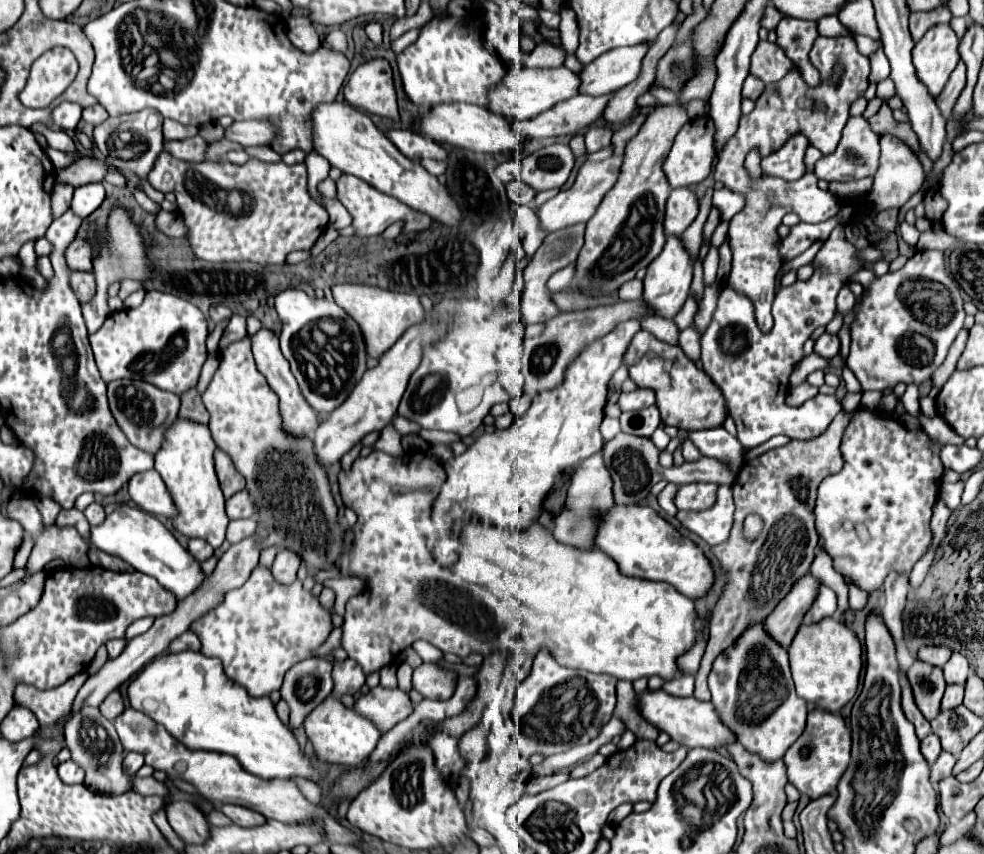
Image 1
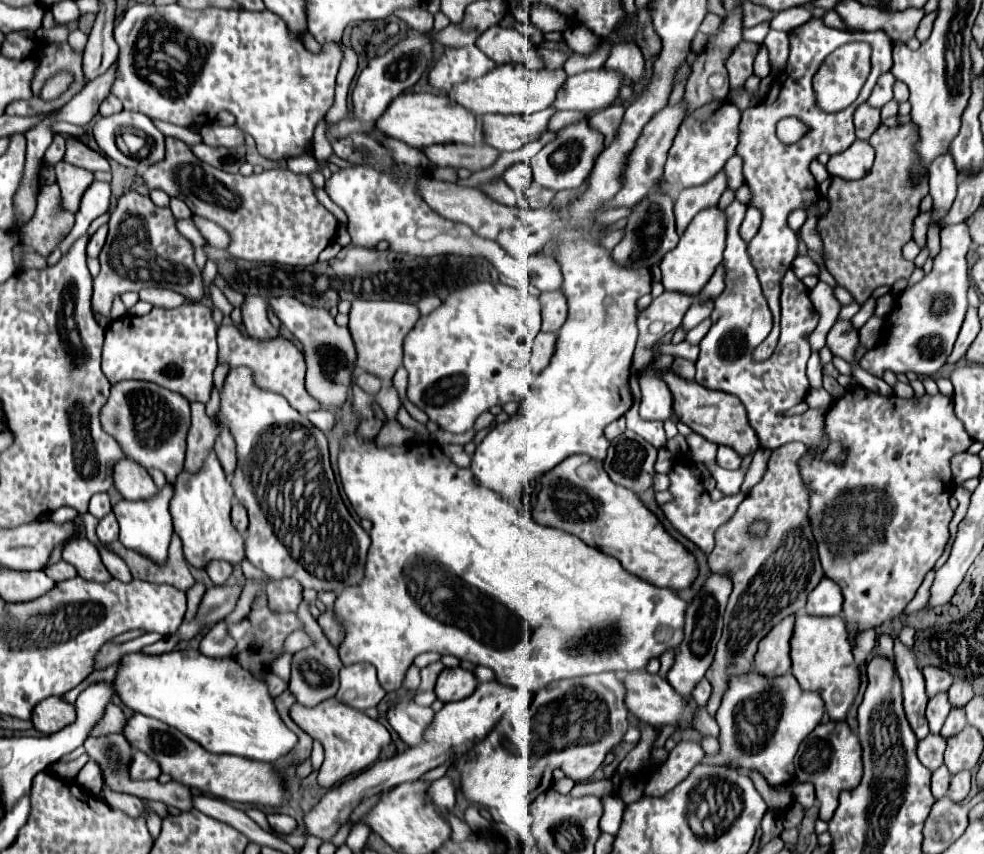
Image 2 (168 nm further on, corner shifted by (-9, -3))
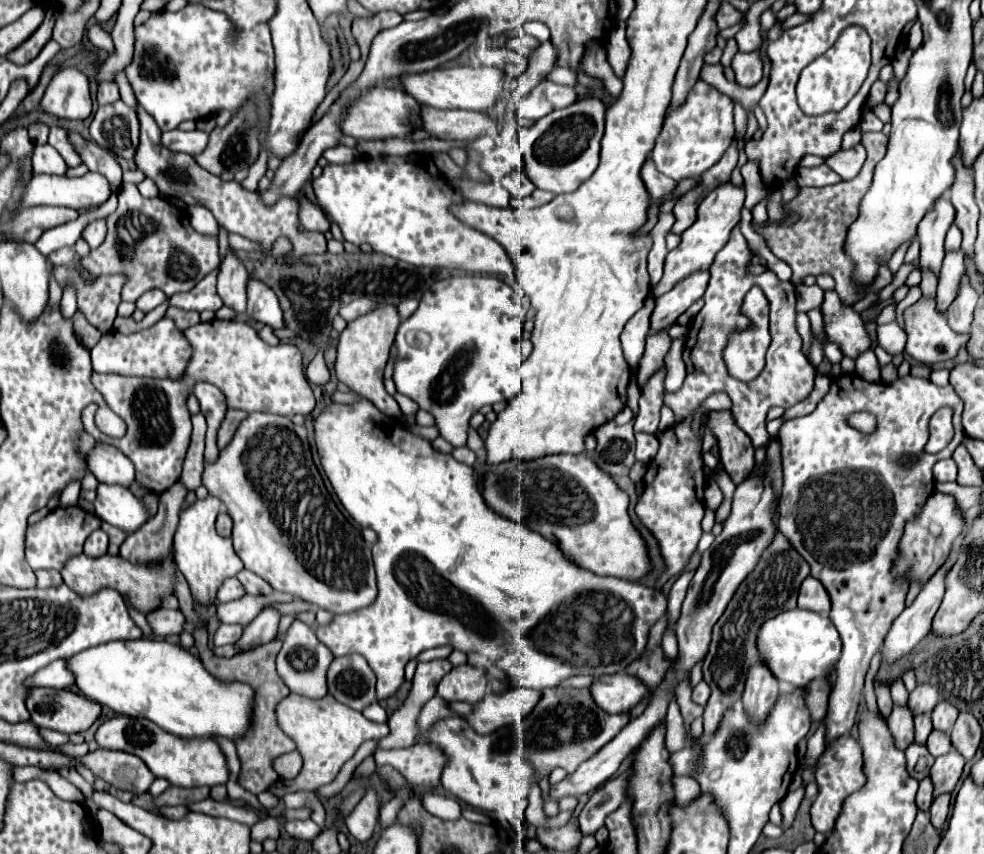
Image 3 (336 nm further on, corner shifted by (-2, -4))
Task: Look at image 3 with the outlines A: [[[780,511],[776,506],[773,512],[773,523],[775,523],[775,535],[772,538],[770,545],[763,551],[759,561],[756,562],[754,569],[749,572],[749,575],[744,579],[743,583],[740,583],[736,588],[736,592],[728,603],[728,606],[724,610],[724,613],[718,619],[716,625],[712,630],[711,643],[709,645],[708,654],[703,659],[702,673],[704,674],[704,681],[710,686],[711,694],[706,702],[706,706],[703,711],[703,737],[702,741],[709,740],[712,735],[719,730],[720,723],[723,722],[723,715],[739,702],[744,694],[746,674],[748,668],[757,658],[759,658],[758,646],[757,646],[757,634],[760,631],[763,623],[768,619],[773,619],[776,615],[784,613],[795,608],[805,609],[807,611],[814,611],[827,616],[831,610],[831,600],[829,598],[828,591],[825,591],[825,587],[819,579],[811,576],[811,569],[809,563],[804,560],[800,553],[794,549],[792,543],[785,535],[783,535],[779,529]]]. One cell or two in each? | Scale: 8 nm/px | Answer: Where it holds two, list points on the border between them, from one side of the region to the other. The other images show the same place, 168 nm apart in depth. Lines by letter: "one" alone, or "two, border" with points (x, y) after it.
A: two, border (810, 576), (800, 584), (796, 598), (797, 607)

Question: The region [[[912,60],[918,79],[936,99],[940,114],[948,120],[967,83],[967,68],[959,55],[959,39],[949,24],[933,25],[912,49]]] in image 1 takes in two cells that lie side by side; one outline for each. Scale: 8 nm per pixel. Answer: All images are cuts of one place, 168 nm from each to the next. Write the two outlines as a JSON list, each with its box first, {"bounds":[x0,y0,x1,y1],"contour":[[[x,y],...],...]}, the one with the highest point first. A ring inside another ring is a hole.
[{"bounds":[912,24,961,98],"contour":[[[949,24],[933,25],[912,49],[918,79],[937,98],[961,60],[959,39]]]},{"bounds":[936,61,967,120],"contour":[[[958,61],[958,66],[950,74],[950,78],[947,81],[943,91],[937,96],[936,102],[939,107],[940,114],[942,114],[943,119],[948,120],[954,110],[954,105],[957,103],[958,97],[960,97],[964,87],[967,83],[967,68],[965,63]]]}]

